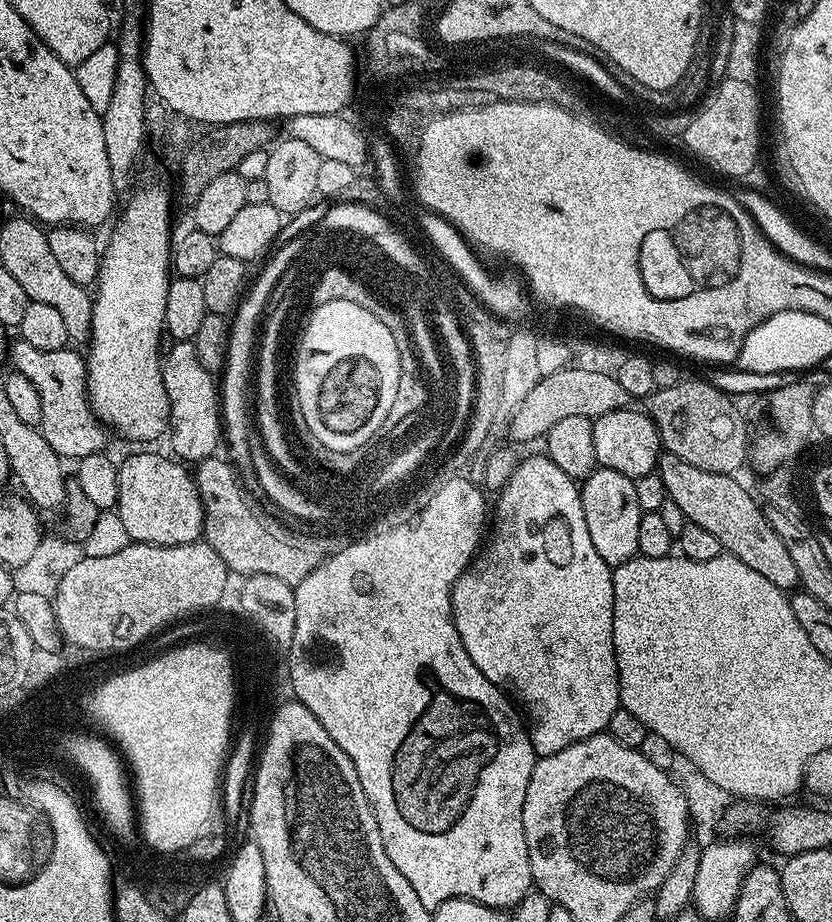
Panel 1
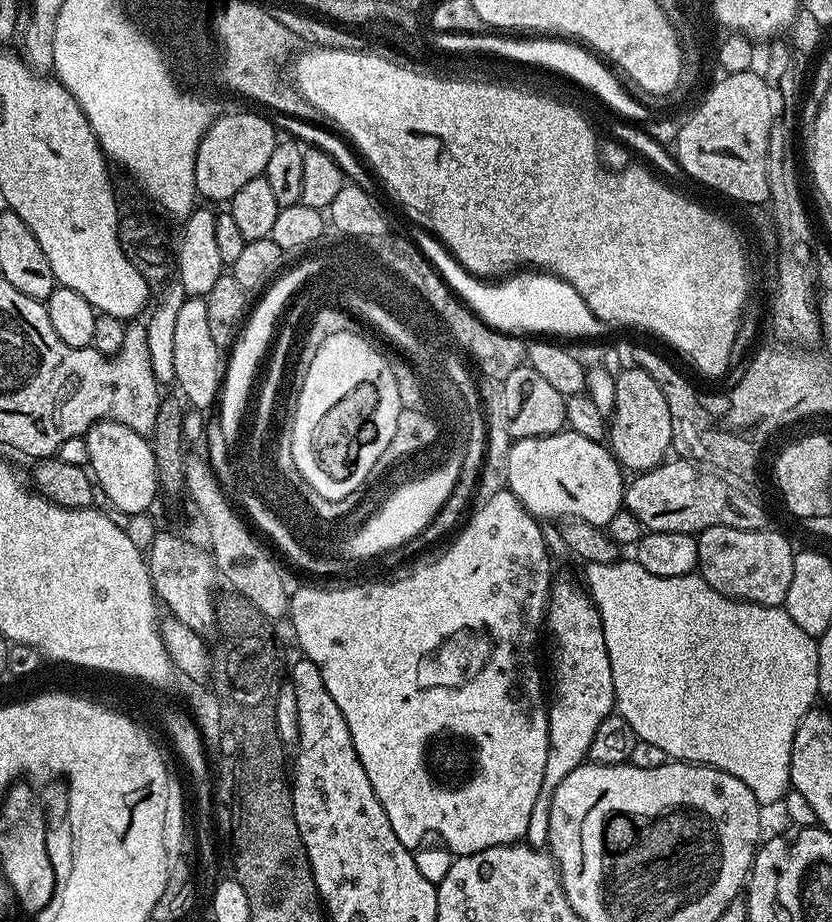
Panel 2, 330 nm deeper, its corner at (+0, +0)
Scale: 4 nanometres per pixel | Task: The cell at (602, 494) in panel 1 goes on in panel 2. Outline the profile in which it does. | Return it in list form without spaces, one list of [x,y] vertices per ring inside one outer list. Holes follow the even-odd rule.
[[[561,430],[549,436],[535,436],[515,441],[509,451],[506,473],[508,472],[507,491],[512,492],[522,502],[531,516],[541,521],[561,519],[560,508],[573,520],[585,520],[596,528],[604,528],[624,508],[624,489],[626,476],[615,456],[601,441],[582,438],[570,430]]]

